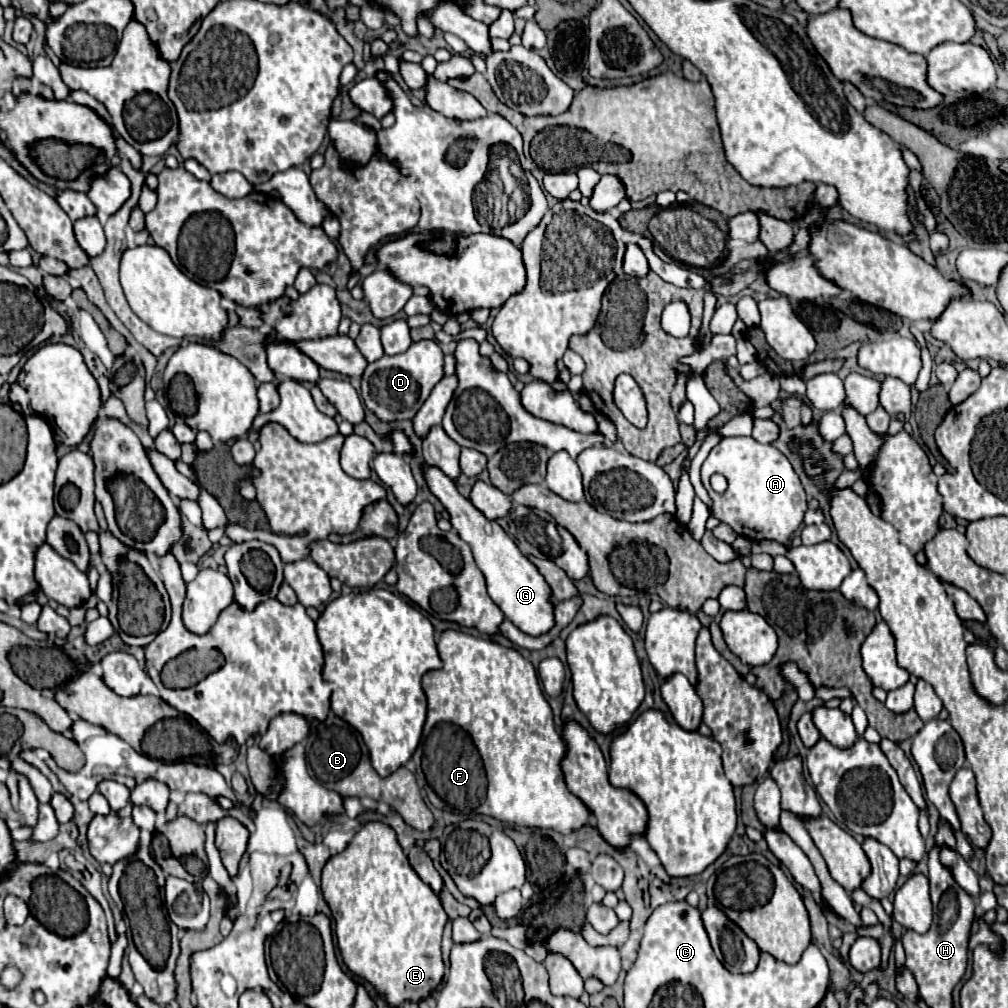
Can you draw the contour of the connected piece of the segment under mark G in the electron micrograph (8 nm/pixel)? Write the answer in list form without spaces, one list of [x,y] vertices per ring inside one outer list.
[[[426,463],[422,465],[422,475],[432,495],[438,497],[438,501],[450,513],[450,523],[454,531],[470,545],[476,565],[486,577],[488,595],[504,611],[506,619],[510,619],[520,631],[528,635],[548,633],[550,627],[554,625],[552,603],[548,601],[550,587],[544,581],[544,577],[538,573],[538,569],[520,553],[516,543],[506,535],[506,531],[496,521],[486,519],[478,509],[474,509],[474,505],[466,497],[458,493],[454,481],[448,475],[444,475],[438,467]]]

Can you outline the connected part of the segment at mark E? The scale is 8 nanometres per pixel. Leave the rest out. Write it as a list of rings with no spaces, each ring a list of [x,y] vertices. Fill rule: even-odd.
[[[366,823],[340,855],[328,859],[322,871],[322,895],[336,923],[338,947],[344,963],[354,975],[372,983],[374,991],[384,995],[388,1007],[400,1007],[404,1001],[418,1003],[436,991],[446,969],[440,941],[448,915],[436,893],[410,867],[408,857],[396,841],[396,833],[386,823]]]

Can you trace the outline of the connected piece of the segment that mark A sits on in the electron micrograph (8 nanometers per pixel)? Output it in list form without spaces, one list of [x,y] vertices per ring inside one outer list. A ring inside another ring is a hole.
[[[724,437],[706,457],[704,465],[702,465],[702,483],[708,491],[708,495],[714,501],[714,515],[730,525],[738,535],[750,539],[750,541],[762,541],[762,539],[770,539],[770,541],[778,541],[778,543],[786,543],[792,533],[800,527],[802,517],[806,513],[806,493],[804,487],[800,483],[800,477],[796,475],[796,471],[792,469],[790,461],[772,445],[762,445],[752,437]],[[714,473],[720,473],[726,477],[728,481],[728,489],[724,493],[716,493],[710,487],[710,477]]]

